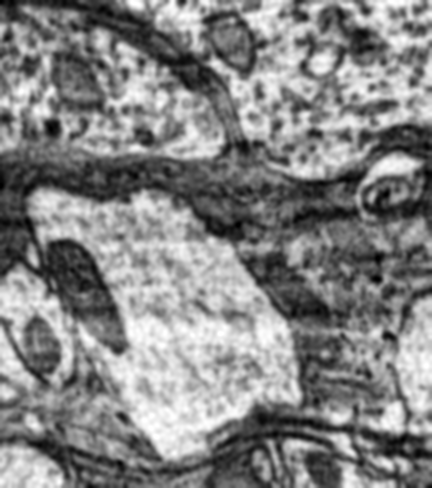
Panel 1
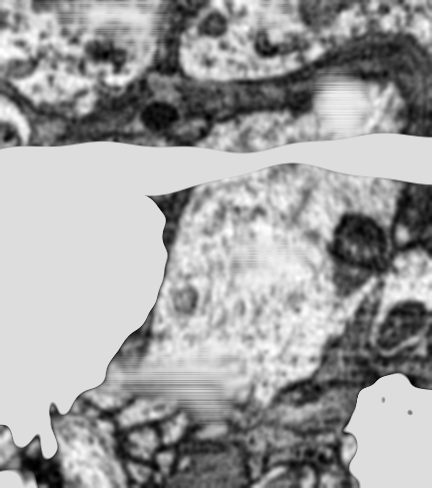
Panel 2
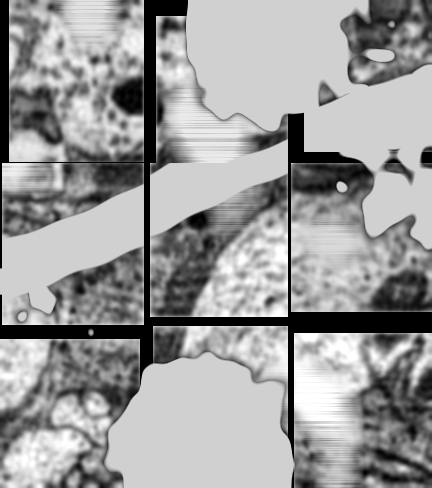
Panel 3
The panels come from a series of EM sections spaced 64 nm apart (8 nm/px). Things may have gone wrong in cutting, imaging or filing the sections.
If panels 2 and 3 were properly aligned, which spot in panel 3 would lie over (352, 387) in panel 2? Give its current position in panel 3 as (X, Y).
(375, 450)

